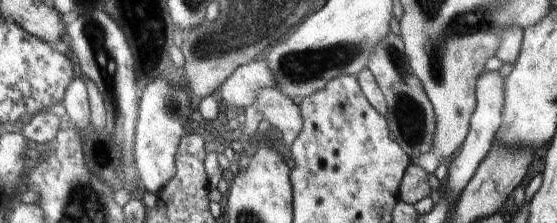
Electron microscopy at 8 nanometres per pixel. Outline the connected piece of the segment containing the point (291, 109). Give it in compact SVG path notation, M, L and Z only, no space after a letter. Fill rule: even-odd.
M261 88L255 94L253 106L272 126L281 130L286 146L291 147L303 130L299 105L295 105L293 100L284 96L277 88Z

